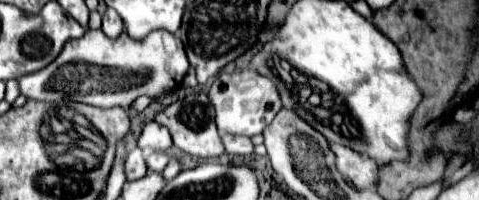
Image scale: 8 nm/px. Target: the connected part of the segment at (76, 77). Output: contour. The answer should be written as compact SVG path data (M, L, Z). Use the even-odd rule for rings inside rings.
M88 29L80 39L70 39L64 45L62 53L50 65L46 65L46 69L20 77L18 87L24 97L34 101L78 101L94 107L128 107L140 95L148 95L154 99L156 95L176 89L182 83L186 71L188 71L188 57L184 53L184 45L180 37L176 37L170 31L156 29L148 33L144 39L134 41L126 33L122 33L116 39L108 39L100 29L98 31Z

